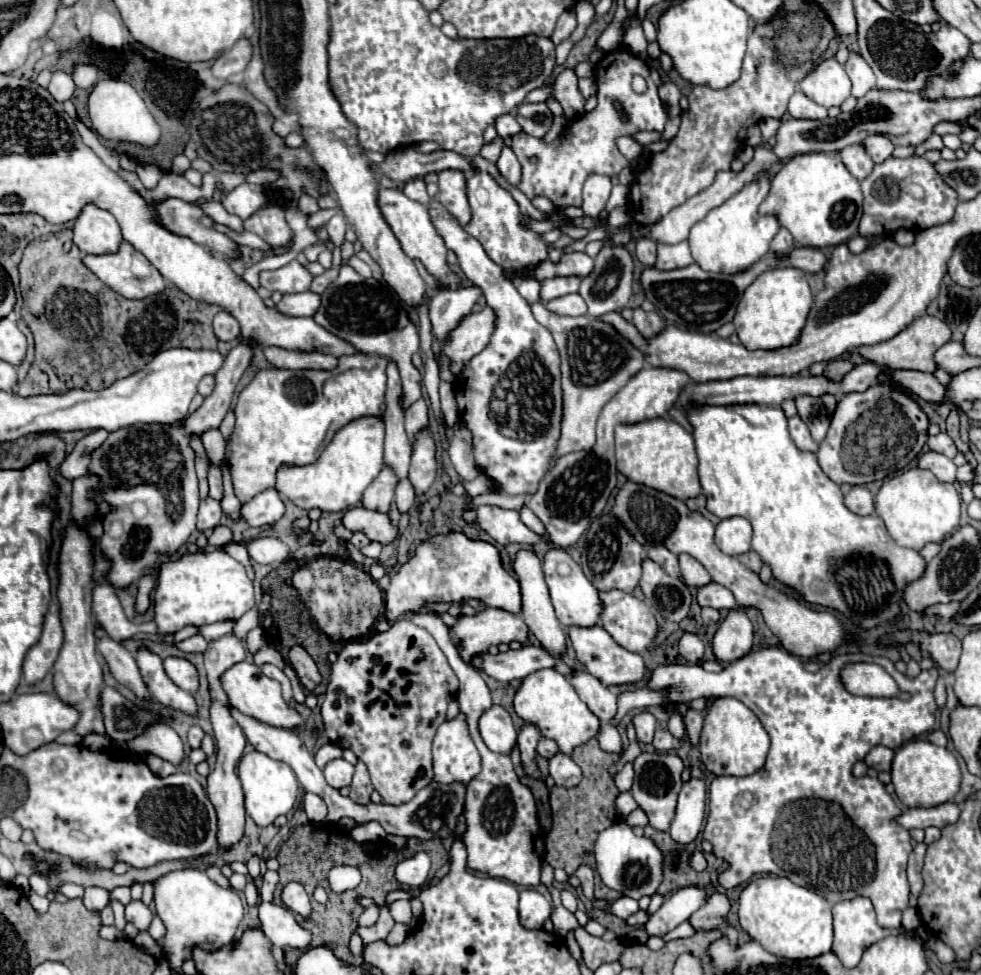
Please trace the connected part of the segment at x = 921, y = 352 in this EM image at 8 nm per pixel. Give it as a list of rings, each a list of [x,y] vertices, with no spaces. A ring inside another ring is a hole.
[[[920,316],[916,318],[906,330],[890,338],[888,342],[874,344],[874,346],[860,346],[858,352],[864,356],[868,362],[888,366],[888,368],[904,368],[904,370],[922,370],[922,372],[934,372],[936,362],[934,362],[934,352],[950,340],[950,328],[936,316]]]

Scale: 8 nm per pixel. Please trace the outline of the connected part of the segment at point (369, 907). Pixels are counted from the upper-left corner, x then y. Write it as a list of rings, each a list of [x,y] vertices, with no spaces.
[[[368,898],[362,902],[362,906],[366,908],[364,912],[362,912],[362,916],[360,916],[360,926],[372,926],[372,924],[376,924],[376,920],[378,920],[378,914],[380,912],[376,912],[376,904],[374,902],[368,902]]]

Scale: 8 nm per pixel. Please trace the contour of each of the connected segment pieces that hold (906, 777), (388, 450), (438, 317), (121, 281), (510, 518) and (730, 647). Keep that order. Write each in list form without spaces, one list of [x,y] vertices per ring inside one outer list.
[[[910,740],[894,756],[892,784],[904,806],[932,808],[936,804],[954,800],[960,790],[960,766],[948,748],[940,748],[928,740]]]
[[[388,360],[388,390],[386,390],[386,412],[384,412],[384,426],[386,426],[386,440],[384,440],[384,462],[392,472],[396,472],[396,478],[402,480],[408,476],[410,466],[410,442],[404,430],[404,410],[398,404],[398,398],[402,394],[400,390],[400,372],[396,368],[396,362]]]
[[[478,286],[458,288],[458,290],[438,290],[438,294],[430,300],[430,320],[432,332],[444,344],[444,338],[450,330],[458,326],[458,322],[472,312],[472,306],[482,296]]]
[[[122,242],[120,250],[116,254],[104,254],[104,256],[84,256],[84,266],[88,266],[104,284],[108,284],[112,290],[116,290],[118,294],[122,294],[124,298],[130,300],[142,300],[154,294],[164,292],[166,282],[160,276],[160,272],[146,260],[144,254],[136,252],[136,248],[132,248],[132,244]]]
[[[480,506],[477,508],[476,524],[496,542],[496,544],[510,544],[518,542],[524,546],[534,546],[542,538],[528,530],[518,512],[514,510],[504,510],[498,506]]]
[[[734,608],[722,620],[712,640],[712,648],[720,662],[732,662],[750,652],[752,640],[754,640],[752,622],[748,620],[742,608]]]

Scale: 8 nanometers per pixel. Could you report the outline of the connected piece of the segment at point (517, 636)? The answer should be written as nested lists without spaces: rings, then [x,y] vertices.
[[[486,608],[474,616],[458,616],[450,636],[454,638],[454,644],[462,648],[462,660],[470,660],[474,654],[486,652],[492,644],[510,644],[512,640],[526,644],[528,632],[528,626],[518,614],[500,608]]]

